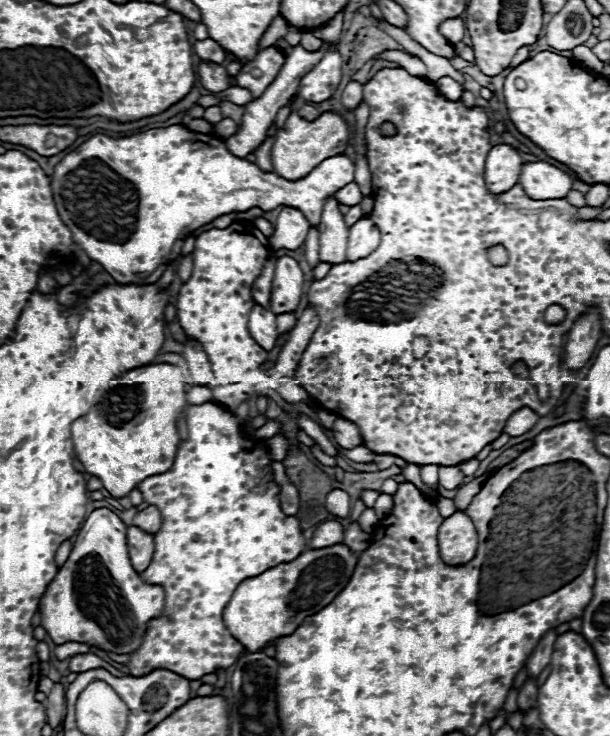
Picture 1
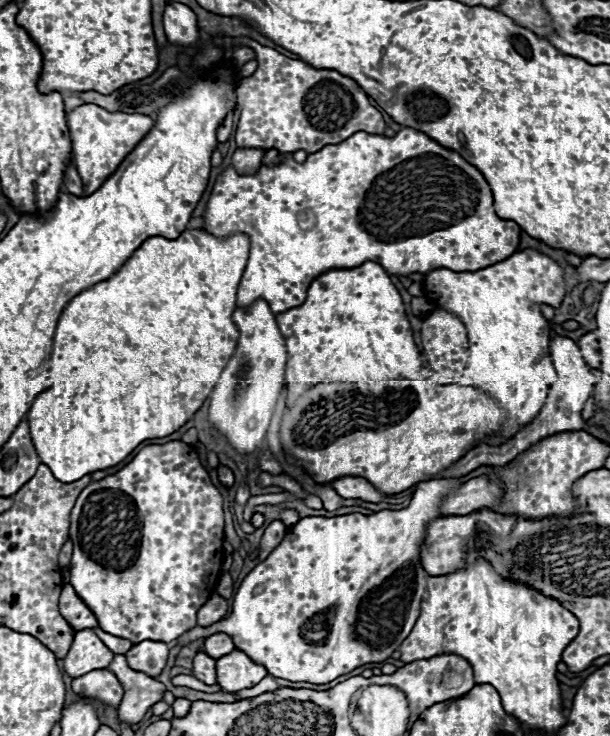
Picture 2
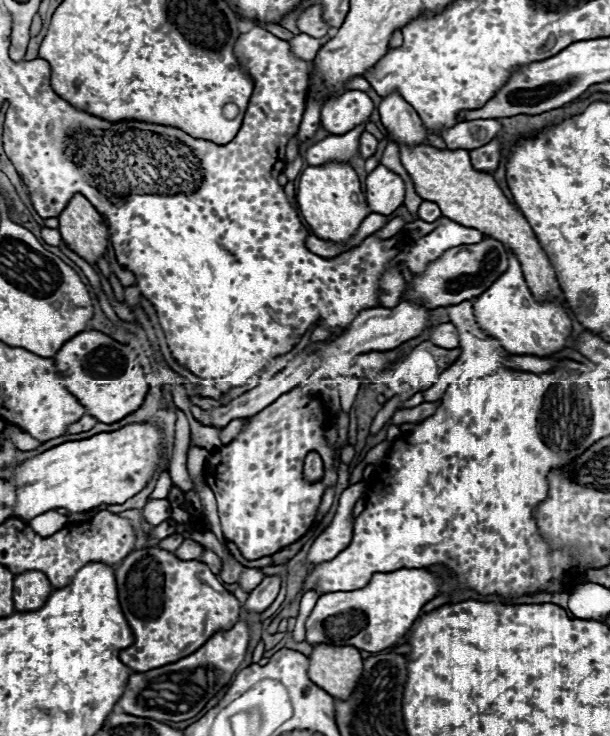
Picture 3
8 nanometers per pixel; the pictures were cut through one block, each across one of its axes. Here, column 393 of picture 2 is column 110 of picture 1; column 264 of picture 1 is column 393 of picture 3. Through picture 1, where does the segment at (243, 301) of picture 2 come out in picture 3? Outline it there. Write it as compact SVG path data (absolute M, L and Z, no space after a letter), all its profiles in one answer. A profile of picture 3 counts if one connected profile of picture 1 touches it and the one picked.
M378 166L366 178L366 200L372 212L392 214L404 202L404 180L396 172Z

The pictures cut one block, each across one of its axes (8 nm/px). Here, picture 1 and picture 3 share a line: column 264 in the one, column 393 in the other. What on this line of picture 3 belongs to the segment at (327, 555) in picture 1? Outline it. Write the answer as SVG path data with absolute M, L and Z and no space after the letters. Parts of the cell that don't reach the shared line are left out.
M400 568L400 572L376 572L376 576L372 576L372 580L364 588L350 592L322 594L312 614L306 620L306 640L312 646L320 642L338 644L338 646L352 644L358 650L366 650L366 652L380 652L384 648L392 648L396 646L398 638L402 638L408 632L412 622L418 618L422 606L438 594L440 586L442 586L442 578L434 572L428 572L426 568Z

